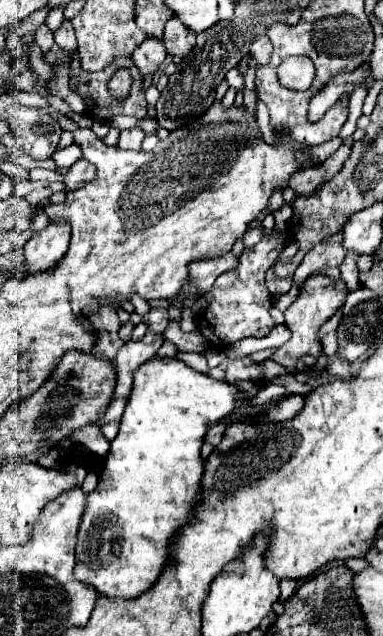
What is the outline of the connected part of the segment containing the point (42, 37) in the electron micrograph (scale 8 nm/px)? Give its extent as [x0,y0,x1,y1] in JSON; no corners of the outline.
[34,25,55,53]

